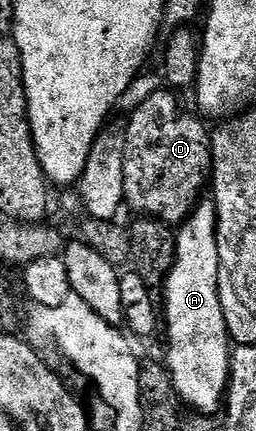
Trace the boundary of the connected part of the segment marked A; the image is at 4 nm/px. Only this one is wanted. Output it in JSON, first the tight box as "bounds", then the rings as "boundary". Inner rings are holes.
{"bounds":[162,199,230,415],"boundary":[[[204,199],[176,233],[176,258],[162,282],[162,321],[168,324],[166,368],[177,398],[192,411],[205,415],[215,414],[219,405],[221,408],[230,372],[230,338],[220,302],[219,270],[216,203]]]}

